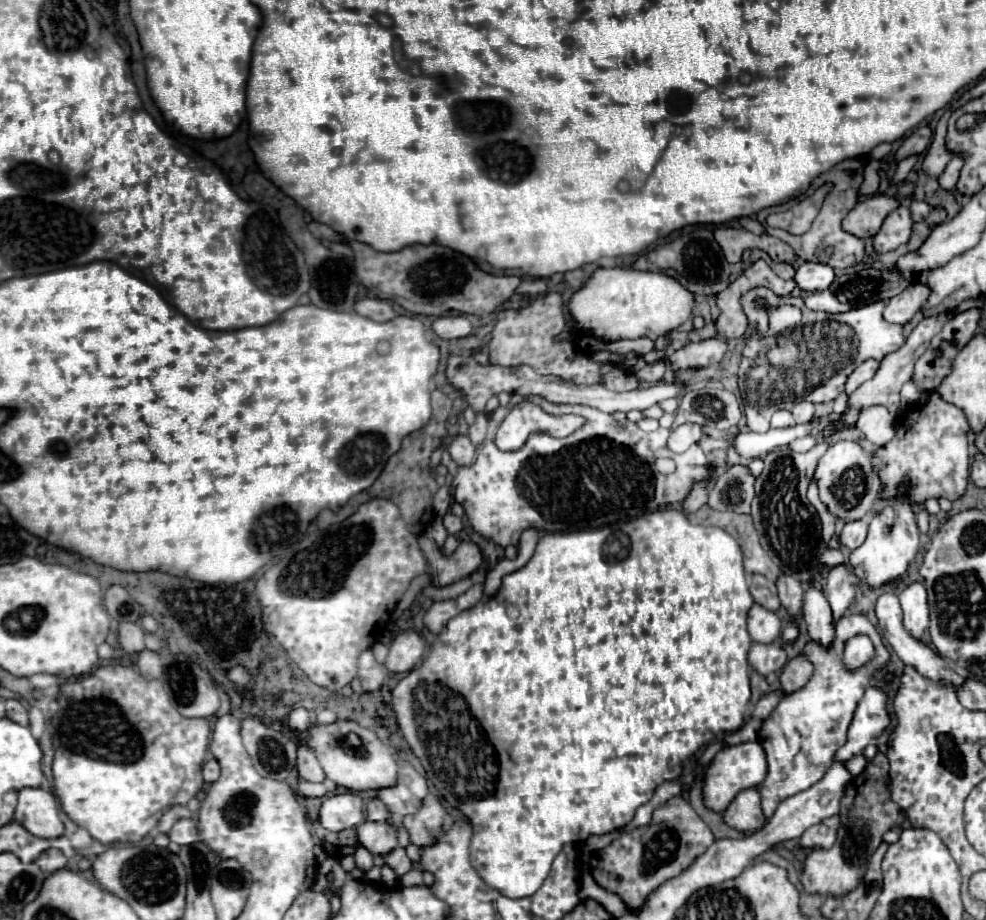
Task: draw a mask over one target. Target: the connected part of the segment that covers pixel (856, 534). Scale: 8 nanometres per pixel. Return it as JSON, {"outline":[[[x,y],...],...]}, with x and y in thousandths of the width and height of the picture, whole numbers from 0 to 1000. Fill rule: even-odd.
{"outline":[[[875,563],[875,565],[869,565],[869,567],[859,567],[857,572],[855,572],[855,576],[853,576],[853,583],[851,583],[851,587],[853,587],[853,591],[859,596],[859,598],[867,598],[867,596],[871,596],[875,589],[877,589],[877,585],[879,585],[879,565]]]}

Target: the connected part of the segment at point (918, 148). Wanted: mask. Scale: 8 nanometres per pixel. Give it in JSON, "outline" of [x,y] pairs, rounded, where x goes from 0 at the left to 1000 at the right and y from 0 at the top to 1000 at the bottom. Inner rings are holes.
{"outline":[[[934,137],[930,139],[922,150],[916,152],[916,157],[912,159],[912,163],[908,165],[908,176],[914,176],[922,170],[928,170],[928,167],[934,167],[940,163],[944,154],[944,141],[940,137]]]}

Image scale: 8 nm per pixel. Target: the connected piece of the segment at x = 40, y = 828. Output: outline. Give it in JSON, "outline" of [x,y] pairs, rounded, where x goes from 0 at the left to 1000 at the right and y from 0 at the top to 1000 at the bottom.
{"outline":[[[23,857],[19,861],[15,893],[21,893],[21,898],[40,911],[60,911],[66,907],[56,865],[42,857]]]}

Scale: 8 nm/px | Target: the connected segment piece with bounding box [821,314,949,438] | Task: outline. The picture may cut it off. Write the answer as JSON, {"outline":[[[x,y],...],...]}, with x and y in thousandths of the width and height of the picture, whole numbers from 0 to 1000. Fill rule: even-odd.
{"outline":[[[950,341],[950,343],[944,343],[944,346],[936,346],[936,348],[926,357],[926,361],[922,363],[918,376],[914,376],[914,378],[912,378],[910,383],[906,383],[906,385],[900,385],[900,387],[894,391],[889,407],[887,407],[881,415],[875,415],[875,417],[861,430],[859,446],[851,452],[851,457],[847,457],[847,459],[839,461],[837,465],[833,465],[833,474],[835,474],[835,476],[841,476],[843,472],[857,467],[859,463],[865,463],[865,461],[869,459],[869,454],[871,454],[871,448],[873,448],[875,443],[881,443],[881,441],[887,441],[887,439],[896,439],[896,441],[902,443],[902,448],[904,448],[906,452],[912,452],[912,450],[916,448],[916,446],[914,446],[914,439],[912,439],[912,424],[914,424],[914,420],[916,420],[920,413],[924,413],[924,409],[926,409],[926,398],[928,398],[930,389],[938,383],[938,378],[942,376],[944,367],[946,367],[950,361],[954,361],[954,357],[958,354],[960,348],[962,348],[962,341]]]}

